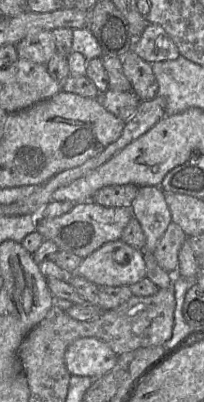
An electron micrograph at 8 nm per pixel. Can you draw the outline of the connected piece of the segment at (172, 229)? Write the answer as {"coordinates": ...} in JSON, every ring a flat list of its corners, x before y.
{"coordinates":[[171,222,154,250,158,265,169,273,175,273,179,264,179,251,188,239,183,229]]}

